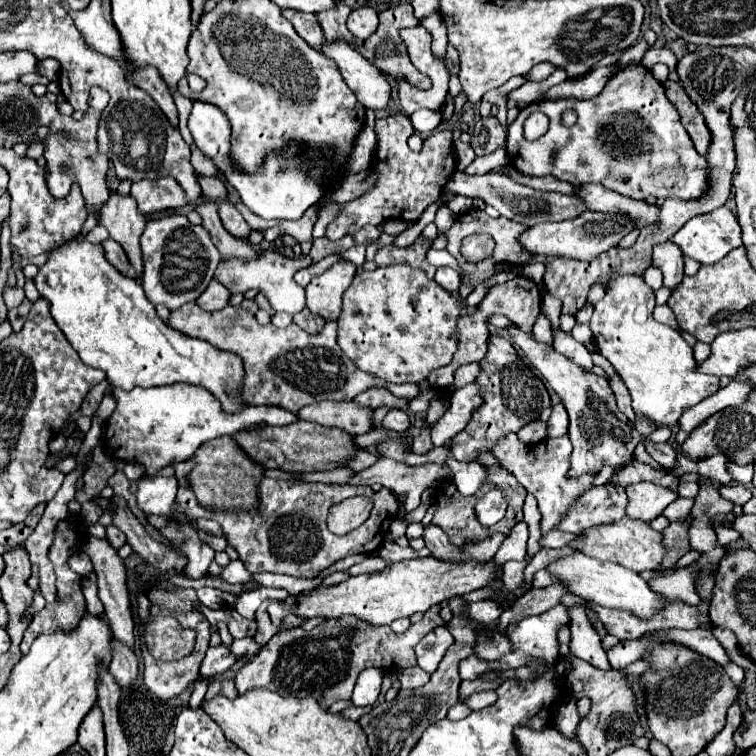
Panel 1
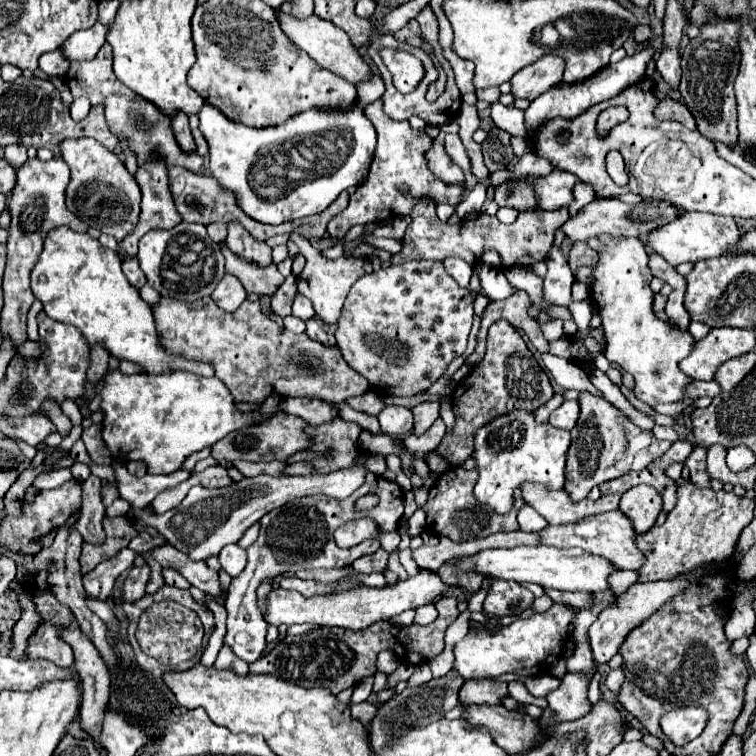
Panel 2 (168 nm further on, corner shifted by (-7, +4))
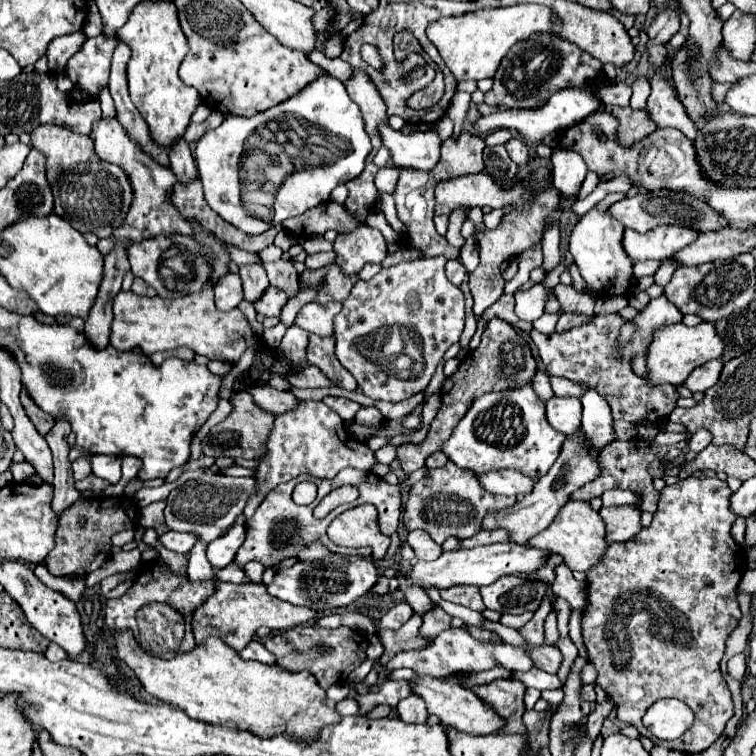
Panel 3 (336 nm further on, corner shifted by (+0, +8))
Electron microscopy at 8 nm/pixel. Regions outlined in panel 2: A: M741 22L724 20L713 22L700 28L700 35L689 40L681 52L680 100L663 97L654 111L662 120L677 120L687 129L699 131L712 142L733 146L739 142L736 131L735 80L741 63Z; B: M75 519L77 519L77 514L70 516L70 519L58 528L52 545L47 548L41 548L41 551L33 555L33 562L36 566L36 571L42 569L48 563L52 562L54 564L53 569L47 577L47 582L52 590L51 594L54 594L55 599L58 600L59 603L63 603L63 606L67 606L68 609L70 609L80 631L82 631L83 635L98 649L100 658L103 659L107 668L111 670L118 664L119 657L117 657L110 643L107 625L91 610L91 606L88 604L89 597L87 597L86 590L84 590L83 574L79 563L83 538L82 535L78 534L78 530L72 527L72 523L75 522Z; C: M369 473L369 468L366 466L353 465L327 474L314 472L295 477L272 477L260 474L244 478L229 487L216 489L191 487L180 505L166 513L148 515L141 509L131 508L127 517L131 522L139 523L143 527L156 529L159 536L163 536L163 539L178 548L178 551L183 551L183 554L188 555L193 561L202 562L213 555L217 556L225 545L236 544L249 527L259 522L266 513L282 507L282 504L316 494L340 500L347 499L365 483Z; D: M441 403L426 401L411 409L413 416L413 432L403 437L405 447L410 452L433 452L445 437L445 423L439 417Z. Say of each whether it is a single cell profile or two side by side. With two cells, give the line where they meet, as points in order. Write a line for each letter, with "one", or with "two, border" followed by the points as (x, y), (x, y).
A: two, border (681, 99), (685, 102), (695, 119), (697, 130)
B: one
C: one
D: two, border (438, 415), (422, 434), (416, 435), (412, 433)

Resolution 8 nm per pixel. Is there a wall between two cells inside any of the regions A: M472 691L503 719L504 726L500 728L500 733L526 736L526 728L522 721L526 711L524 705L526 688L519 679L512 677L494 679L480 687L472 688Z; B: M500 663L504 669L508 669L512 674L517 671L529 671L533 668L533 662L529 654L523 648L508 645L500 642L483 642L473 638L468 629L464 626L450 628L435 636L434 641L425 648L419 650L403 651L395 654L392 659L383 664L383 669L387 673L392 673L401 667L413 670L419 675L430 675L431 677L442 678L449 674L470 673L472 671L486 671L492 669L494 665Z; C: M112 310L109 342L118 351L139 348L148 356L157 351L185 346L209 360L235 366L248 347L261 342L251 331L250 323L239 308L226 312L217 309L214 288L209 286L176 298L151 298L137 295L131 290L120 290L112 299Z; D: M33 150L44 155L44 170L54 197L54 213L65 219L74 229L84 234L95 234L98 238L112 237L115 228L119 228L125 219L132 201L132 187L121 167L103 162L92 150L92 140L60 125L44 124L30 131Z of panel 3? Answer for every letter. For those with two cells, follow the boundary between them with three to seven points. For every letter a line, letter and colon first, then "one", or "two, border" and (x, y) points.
A: one
B: one
C: one
D: one

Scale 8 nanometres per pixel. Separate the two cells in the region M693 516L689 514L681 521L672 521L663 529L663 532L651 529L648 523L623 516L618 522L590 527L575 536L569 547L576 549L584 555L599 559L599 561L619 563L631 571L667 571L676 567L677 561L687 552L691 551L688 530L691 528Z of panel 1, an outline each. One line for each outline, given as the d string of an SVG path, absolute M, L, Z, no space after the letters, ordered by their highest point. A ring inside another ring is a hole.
M689 514L681 521L672 521L661 532L662 544L666 547L659 571L667 571L676 567L677 561L687 552L691 551L688 530L691 528L693 516Z
M623 516L618 522L603 524L602 526L590 527L575 536L569 547L576 549L584 555L599 559L599 561L619 563L631 571L657 570L666 554L666 547L662 544L660 531L651 529L648 523Z

